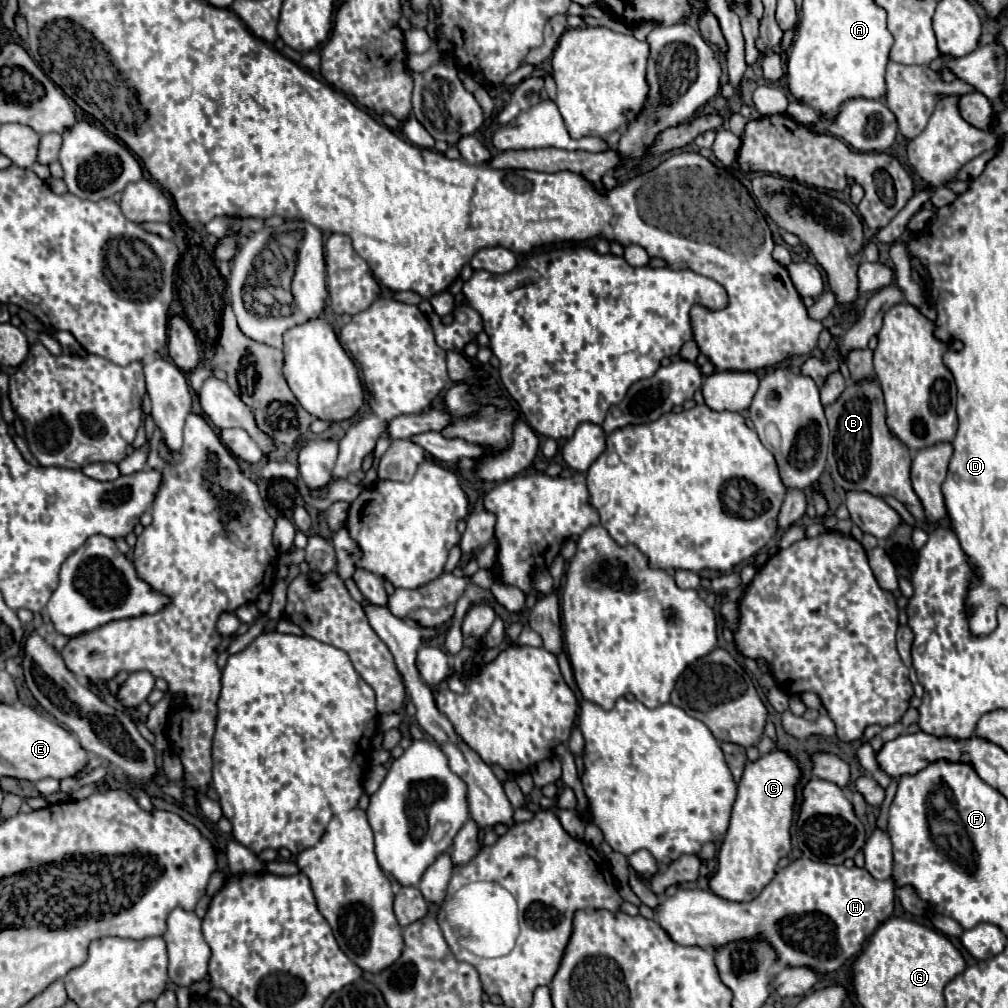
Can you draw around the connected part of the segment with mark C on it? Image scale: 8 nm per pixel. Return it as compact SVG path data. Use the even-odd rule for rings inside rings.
M769 752L757 762L745 766L739 782L737 800L733 804L729 830L721 842L717 872L709 880L709 888L731 902L749 902L773 880L777 862L791 850L791 812L795 806L795 784L801 776L797 762L781 752Z

